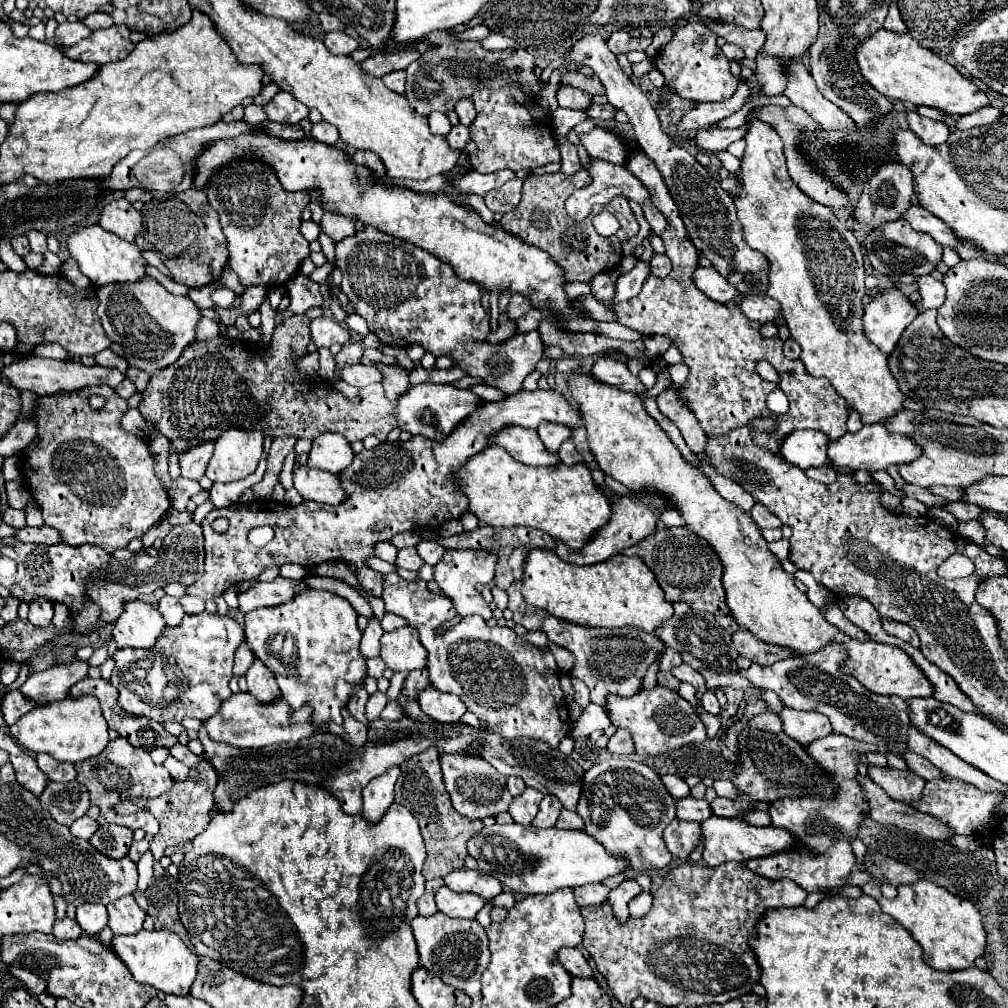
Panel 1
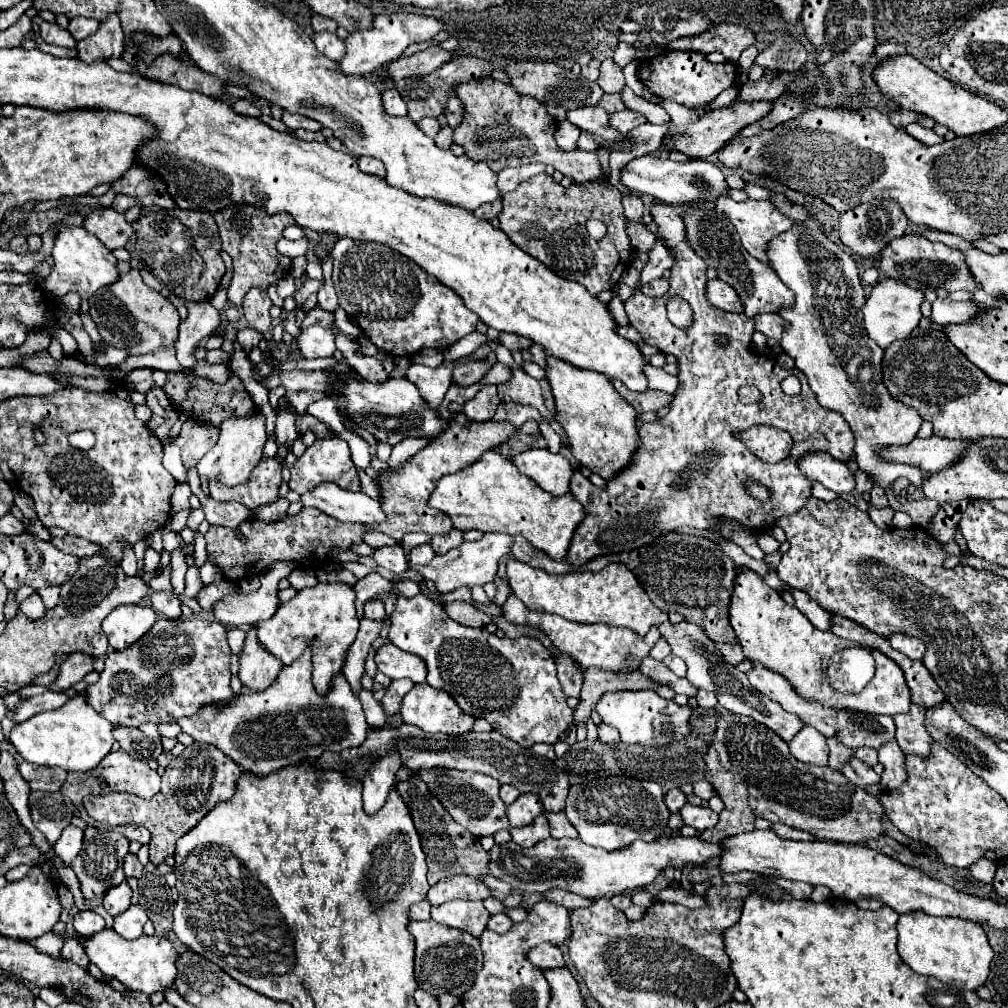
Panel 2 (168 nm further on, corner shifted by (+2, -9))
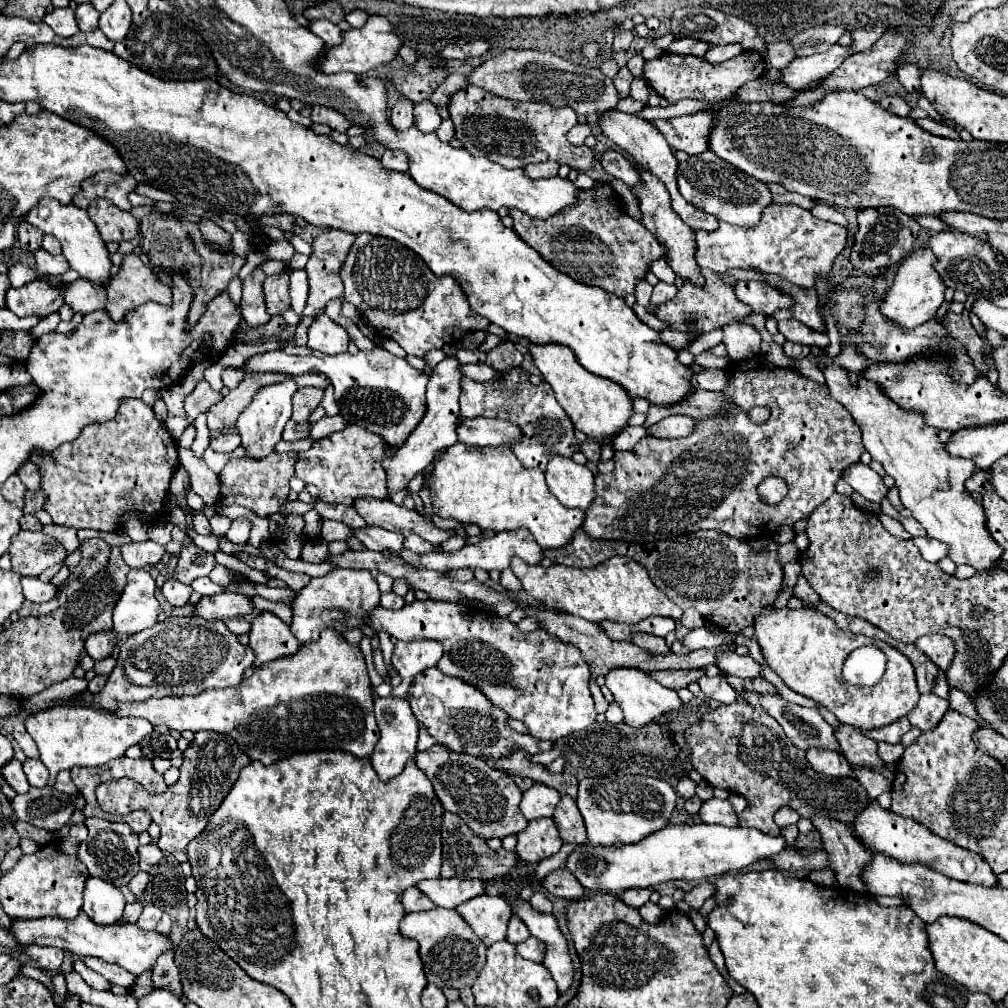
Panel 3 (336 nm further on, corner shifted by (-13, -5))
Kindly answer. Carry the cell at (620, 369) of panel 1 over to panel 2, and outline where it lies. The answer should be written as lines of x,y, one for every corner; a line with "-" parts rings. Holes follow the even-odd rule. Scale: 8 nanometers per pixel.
612,381
614,383
614,389
630,403
634,405
634,409
638,413
644,413
644,411
658,411
662,407
670,407
674,395
668,395
664,391
644,391
644,393
634,393
634,391
628,391
620,381

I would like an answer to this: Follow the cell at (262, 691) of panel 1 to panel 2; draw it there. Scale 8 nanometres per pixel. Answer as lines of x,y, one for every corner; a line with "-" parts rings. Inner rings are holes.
252,625
246,633
246,641
240,653
238,677
242,685
254,691
262,691
270,683
274,683
280,669
282,663
276,657
272,657
270,651
264,651
264,647
260,647
260,641
256,639
256,625

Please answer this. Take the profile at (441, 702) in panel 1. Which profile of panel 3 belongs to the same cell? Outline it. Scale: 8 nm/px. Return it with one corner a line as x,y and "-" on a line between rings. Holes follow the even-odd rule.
431,667
431,669
427,669
415,677
415,683
409,689
407,701
409,701
417,721
427,727
429,735
433,735
437,743
441,743
447,749
457,751
457,753
467,753
467,755
475,755
475,757
477,755
503,757
503,755
509,755
515,747
525,749
531,755
553,749
551,741
539,741
531,735
515,733
507,725
507,715
501,709
493,707
481,691
475,691
475,687
467,685
461,679
455,679
455,677
441,673
437,667
-
453,717
455,719
461,717
461,723
457,721
453,725
451,723

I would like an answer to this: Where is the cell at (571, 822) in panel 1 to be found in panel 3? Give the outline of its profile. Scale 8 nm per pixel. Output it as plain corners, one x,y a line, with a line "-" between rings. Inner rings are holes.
561,797
553,819
555,819
559,835
565,843
575,843
575,845
587,843
583,817
579,815
579,809
571,797

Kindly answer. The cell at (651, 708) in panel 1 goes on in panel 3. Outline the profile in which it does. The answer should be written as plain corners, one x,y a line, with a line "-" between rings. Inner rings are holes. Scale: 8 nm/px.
619,669
619,671
611,671
605,675
605,685
609,687
609,691
615,697
615,703
623,709
625,713
625,723
631,727
645,727
651,721
659,719
661,715
675,711
675,709
683,709
683,701
679,699
677,691
671,691
667,687
663,687
661,683
655,683
653,679
647,679
645,671
639,669

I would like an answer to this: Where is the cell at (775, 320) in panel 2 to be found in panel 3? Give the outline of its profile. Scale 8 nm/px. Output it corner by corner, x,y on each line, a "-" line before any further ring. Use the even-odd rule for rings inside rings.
785,319
785,321
779,321
779,331
785,335
787,341
793,341
793,343
803,343
803,345
829,345
829,341
823,343
823,337
829,339
827,335
821,335
817,331
813,331
811,327
803,325
803,323
797,323
795,319

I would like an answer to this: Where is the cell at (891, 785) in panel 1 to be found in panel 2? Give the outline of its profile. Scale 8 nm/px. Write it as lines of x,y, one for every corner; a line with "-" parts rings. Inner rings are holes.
850,757
848,763
840,769
840,773
846,779
850,779
852,783
856,783
858,787
868,787
872,783
880,783
880,775
876,775
872,767
868,767
864,761
860,761
856,757

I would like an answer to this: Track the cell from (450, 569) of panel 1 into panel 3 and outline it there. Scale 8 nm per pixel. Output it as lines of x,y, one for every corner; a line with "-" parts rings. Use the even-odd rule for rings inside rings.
515,529
515,531
501,531
501,533
495,533
491,539
485,539
481,543
475,543
475,545
465,545
463,549
459,551
453,551
453,553
445,553
441,549
435,549
431,553
425,553
425,555
419,555
419,553
413,553
409,549
403,551
403,559
407,563
411,563
413,567
419,567
419,569
433,569
433,571
439,571
439,573
445,573
445,571
457,571
457,569
485,569
485,571
503,571
509,567
513,555
521,557
523,561
527,563
541,563
543,559
543,549
535,543
533,535
529,531
523,531
523,529

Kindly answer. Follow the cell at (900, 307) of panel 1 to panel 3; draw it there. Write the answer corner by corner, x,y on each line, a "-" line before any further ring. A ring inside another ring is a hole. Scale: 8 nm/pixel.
919,247
913,251
913,255
909,255
907,259
903,259
903,263
899,265
897,273
895,273
895,281
891,285
891,289
887,291
887,295
881,301
881,315
887,317
889,321
897,323
903,329
915,329
921,323
927,323
935,317
937,309
941,307
943,293
945,293
945,285
939,279
939,273
935,273
933,269
935,263
935,255
931,255
931,251

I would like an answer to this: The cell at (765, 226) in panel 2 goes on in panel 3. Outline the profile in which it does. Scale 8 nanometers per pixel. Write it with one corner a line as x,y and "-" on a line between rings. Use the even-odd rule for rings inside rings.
777,205
763,209
761,221
755,227
737,227
727,221
719,221
715,231
695,231
695,261
703,269
717,273
729,267
755,267
765,273
775,273
799,287
813,287
815,275
827,275
835,257
843,251
847,241
847,227
823,221
811,215
811,211
799,205
781,205
781,227
775,227
779,217

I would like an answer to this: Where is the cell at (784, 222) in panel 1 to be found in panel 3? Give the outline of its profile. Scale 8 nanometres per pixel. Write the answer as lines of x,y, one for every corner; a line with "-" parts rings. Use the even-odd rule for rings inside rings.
815,277
815,289
819,293
819,311
823,313
825,309
831,309
833,313
833,319
839,327
839,339
841,339
841,353
835,355
835,357
827,357
827,349
819,349
819,353
815,355
815,363
817,367
823,371
825,375
825,381
829,385
829,393
833,399
837,399
851,415
853,419
857,421
857,425
861,427
863,431
863,445
865,449
871,453
873,461
879,461
885,469
887,475
891,475
895,479
895,487
899,489
899,497
901,497
901,503
903,507
907,507
913,517
925,527
927,535
933,537
933,539
939,539
939,541
945,541
951,545
951,551
949,551
949,557
961,565
961,563
967,563
967,565
973,565
977,571
987,571
987,569
993,569
997,559
1001,559
1001,547
987,535
987,529
985,529
985,515
983,515
983,509
981,505
977,505
973,501
973,497
965,491
963,483
975,473
975,465
971,463
971,459
959,459
959,457
949,457
945,451
943,451
943,443
939,441
937,437
937,429
927,425
923,415
919,411
905,411
901,409
895,401
891,401
883,391
881,391
881,385
875,383
875,381
869,381
863,371
873,365
871,359
867,359
855,345
851,345
851,329
857,329
863,321
867,321
867,313
865,313
865,305
869,303
869,295
865,295
861,289
857,287
843,287
843,283
835,281
833,277
823,277
823,279
817,279
-
849,373
855,373
857,375
857,383
851,383
849,381

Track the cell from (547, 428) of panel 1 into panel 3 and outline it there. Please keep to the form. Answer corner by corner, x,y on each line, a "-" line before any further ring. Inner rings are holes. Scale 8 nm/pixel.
473,417
457,427
457,437
471,447
511,447
523,439
523,431
505,419

